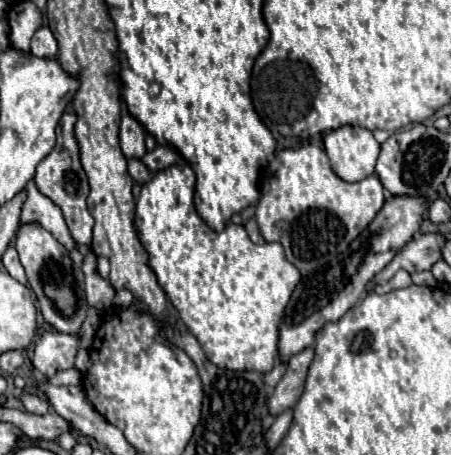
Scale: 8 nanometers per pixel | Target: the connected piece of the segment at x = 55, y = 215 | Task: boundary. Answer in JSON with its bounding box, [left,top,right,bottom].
[21,182,77,250]

